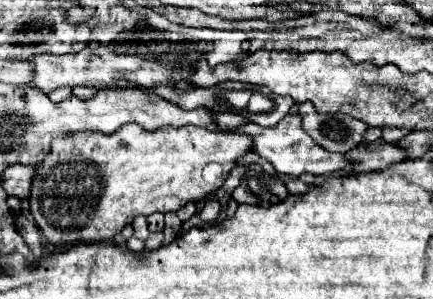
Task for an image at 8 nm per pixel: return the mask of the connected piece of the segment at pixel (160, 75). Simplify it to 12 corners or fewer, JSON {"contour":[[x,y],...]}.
{"contour":[[108,46],[78,54],[34,56],[32,84],[110,84],[126,78],[152,94],[170,84],[172,66],[114,54]]}

